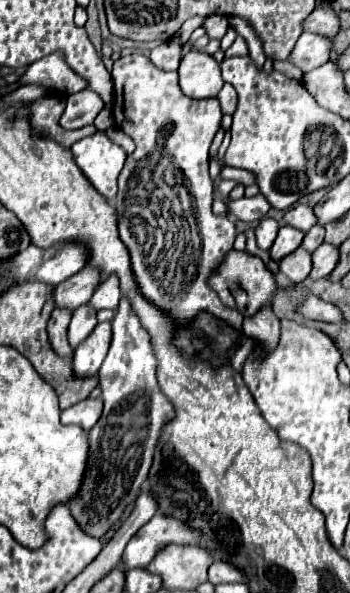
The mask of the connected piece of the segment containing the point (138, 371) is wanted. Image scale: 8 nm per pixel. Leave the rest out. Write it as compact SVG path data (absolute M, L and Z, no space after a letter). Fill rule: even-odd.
M126 296L120 300L112 330L110 350L100 368L104 412L90 430L90 456L82 490L78 498L70 502L70 512L78 526L94 538L102 538L122 518L124 508L138 498L162 426L174 418L174 408L156 382L158 360L152 352L152 338L140 324Z

